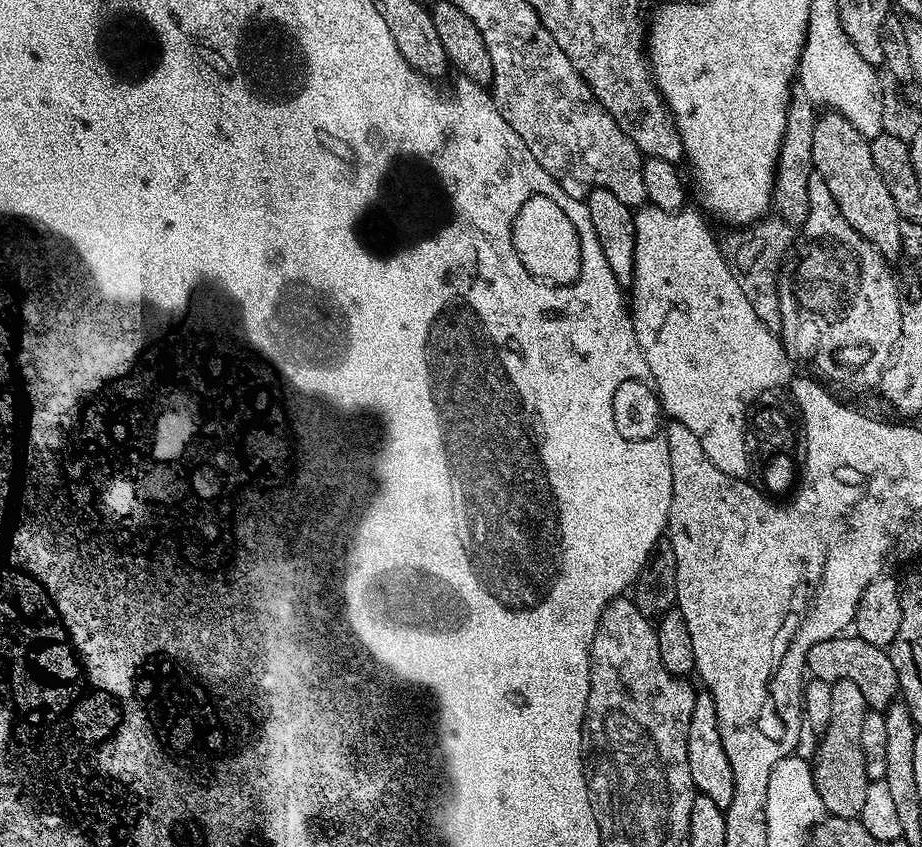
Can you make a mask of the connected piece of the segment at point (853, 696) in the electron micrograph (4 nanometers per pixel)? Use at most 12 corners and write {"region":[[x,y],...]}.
{"region":[[854,682],[831,685],[814,786],[828,816],[862,814],[869,783]]}

